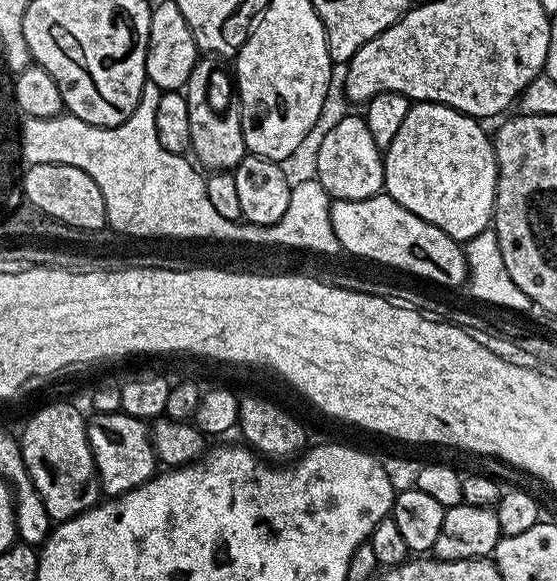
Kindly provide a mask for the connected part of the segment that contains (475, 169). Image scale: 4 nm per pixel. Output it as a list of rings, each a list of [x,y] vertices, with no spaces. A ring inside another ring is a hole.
[[[417,102],[410,107],[403,126],[395,133],[391,146],[384,149],[384,191],[399,206],[411,210],[419,218],[439,226],[450,238],[464,242],[475,238],[483,229],[490,227],[493,219],[493,203],[497,189],[497,159],[490,133],[480,128],[478,121],[464,116],[446,104]]]

